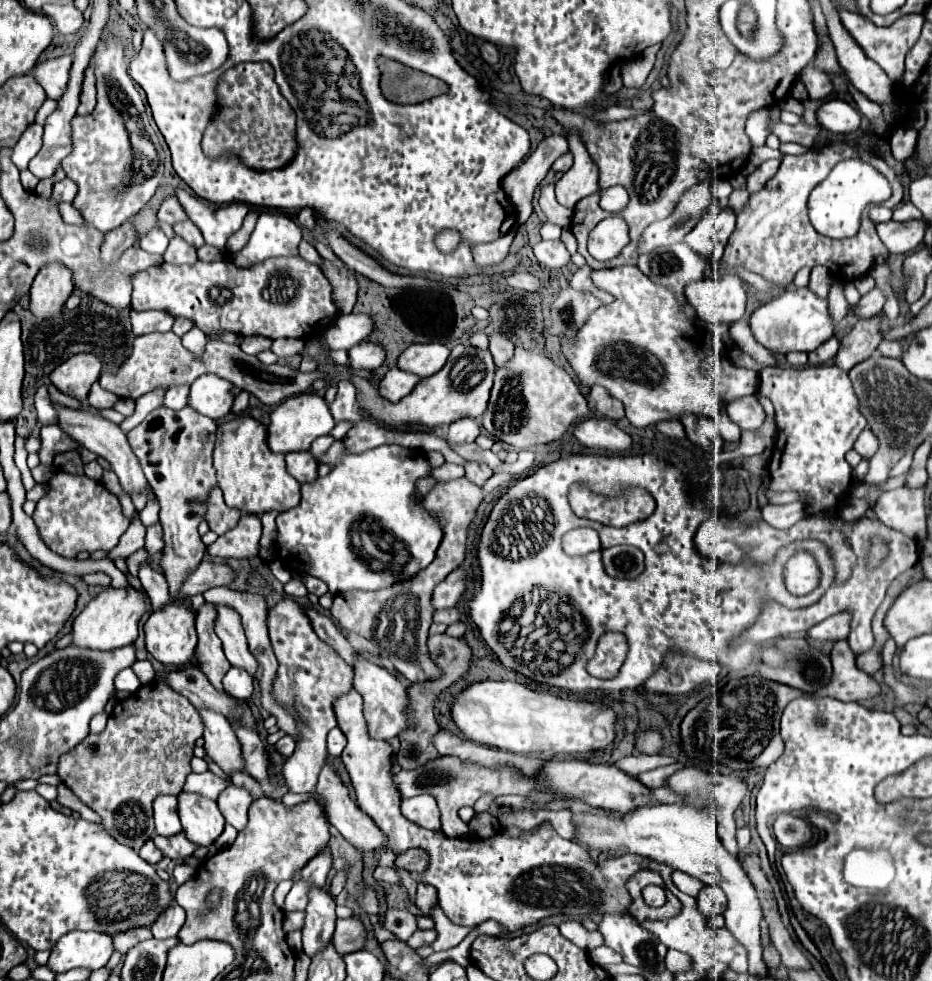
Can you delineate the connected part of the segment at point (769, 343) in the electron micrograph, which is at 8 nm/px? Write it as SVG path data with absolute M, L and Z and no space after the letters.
M786 288L778 298L762 304L750 316L754 338L774 354L788 354L792 350L812 352L834 336L834 320L828 310L828 298L816 296L810 288Z

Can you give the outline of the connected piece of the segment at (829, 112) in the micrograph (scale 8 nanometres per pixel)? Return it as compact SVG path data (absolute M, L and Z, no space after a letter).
M832 98L828 102L824 102L818 112L818 124L824 130L830 130L834 134L850 134L856 132L860 128L862 116L860 112L846 100L840 98Z

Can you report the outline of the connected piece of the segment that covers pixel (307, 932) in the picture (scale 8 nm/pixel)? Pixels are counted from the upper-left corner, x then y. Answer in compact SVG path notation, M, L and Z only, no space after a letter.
M310 890L310 902L306 906L306 924L302 928L306 956L316 956L332 942L336 924L334 908L336 904L332 896L326 894L326 890Z

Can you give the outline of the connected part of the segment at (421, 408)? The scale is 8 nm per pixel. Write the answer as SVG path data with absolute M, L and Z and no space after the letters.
M458 344L452 348L448 362L440 372L434 376L422 378L414 392L406 396L406 400L400 400L398 404L392 404L384 398L380 398L374 390L374 386L360 378L360 376L351 376L350 380L357 390L357 400L374 416L376 420L382 420L390 426L402 426L402 424L422 424L428 428L436 428L442 424L452 424L454 420L460 420L462 416L482 416L486 410L486 404L490 400L490 390L494 384L496 376L496 364L492 360L490 350L474 348L470 344Z

